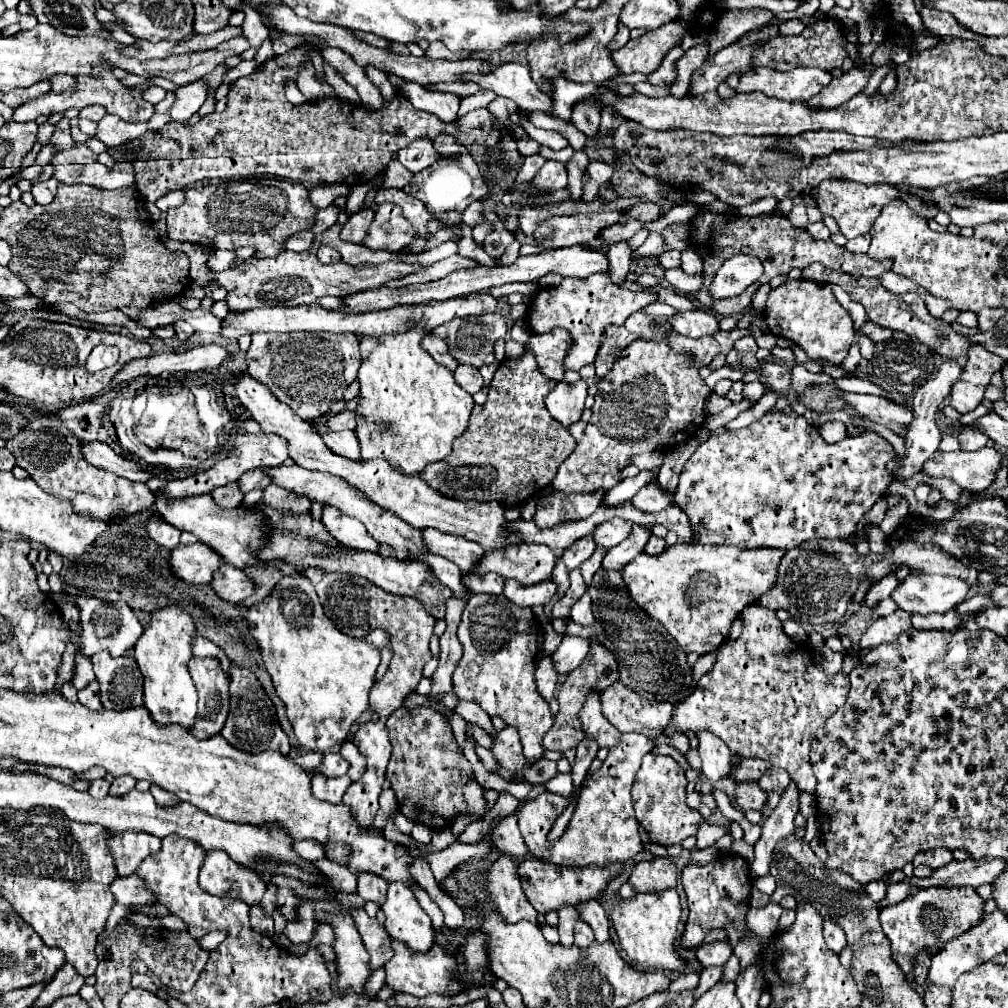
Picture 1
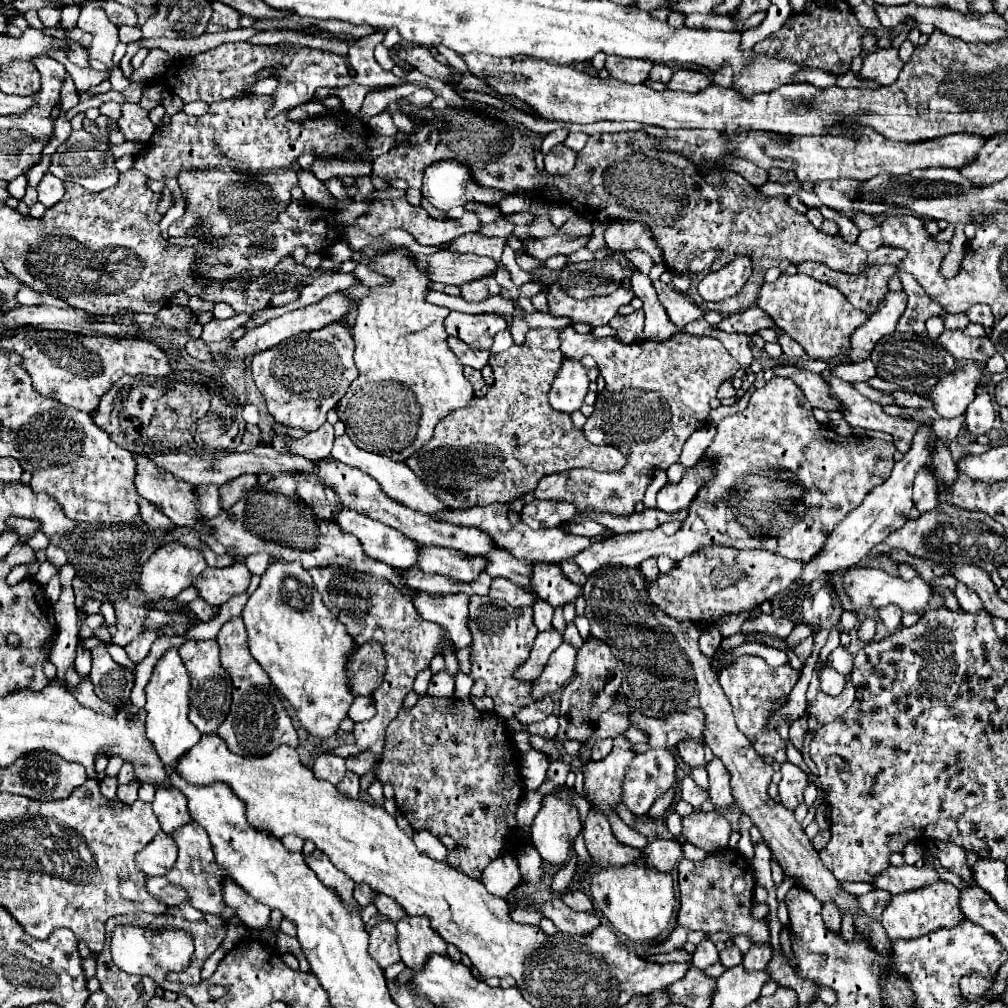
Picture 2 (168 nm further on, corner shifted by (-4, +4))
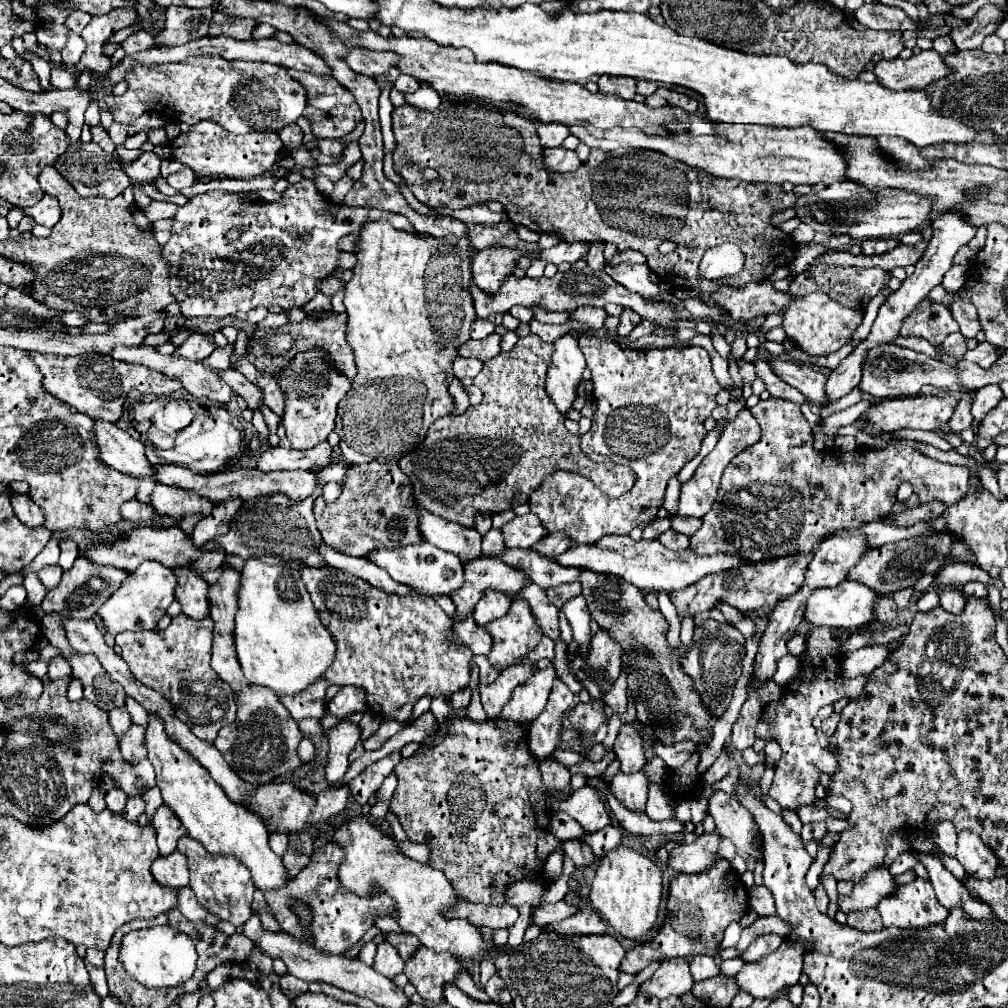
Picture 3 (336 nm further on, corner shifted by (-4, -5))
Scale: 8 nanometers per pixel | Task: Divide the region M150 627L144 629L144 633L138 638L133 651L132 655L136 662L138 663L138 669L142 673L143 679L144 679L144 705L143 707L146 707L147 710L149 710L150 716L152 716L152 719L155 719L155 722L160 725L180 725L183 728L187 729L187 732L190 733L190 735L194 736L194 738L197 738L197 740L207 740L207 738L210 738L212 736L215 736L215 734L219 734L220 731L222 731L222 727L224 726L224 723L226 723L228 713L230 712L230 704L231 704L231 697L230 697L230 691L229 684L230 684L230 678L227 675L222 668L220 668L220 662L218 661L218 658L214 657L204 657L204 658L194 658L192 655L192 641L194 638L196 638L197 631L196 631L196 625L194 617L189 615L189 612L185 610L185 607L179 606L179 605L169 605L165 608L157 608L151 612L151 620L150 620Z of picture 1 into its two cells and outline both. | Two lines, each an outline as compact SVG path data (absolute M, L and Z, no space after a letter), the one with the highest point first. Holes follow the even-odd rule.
M169 605L151 612L150 627L138 638L132 655L144 679L144 705L160 725L192 727L197 713L197 690L190 677L188 663L193 657L192 641L197 631L194 617L185 607Z
M192 657L188 663L190 677L192 677L197 690L197 713L193 726L189 727L187 732L194 736L194 738L197 738L197 740L207 740L207 738L219 734L230 712L231 697L230 691L228 690L230 678L220 668L220 662L218 660L218 658L214 657Z

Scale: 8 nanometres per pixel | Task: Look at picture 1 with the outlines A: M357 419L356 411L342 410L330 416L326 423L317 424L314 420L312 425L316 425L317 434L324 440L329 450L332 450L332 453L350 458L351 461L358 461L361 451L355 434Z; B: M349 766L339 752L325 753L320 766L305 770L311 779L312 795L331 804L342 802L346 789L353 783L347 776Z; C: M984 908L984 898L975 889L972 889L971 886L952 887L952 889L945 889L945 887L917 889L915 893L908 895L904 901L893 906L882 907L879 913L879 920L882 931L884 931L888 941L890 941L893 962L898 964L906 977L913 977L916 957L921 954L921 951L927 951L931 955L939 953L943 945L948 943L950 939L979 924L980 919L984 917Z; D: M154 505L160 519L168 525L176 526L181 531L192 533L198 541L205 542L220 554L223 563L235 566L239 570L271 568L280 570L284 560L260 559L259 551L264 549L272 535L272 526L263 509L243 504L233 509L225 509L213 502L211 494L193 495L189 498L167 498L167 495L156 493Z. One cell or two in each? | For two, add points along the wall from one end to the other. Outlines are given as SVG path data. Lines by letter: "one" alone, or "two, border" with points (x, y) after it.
A: two, border (326, 423), (325, 426), (335, 432), (347, 428), (354, 431)
B: two, border (346, 774), (328, 777), (322, 773), (315, 773), (310, 778)
C: one
D: one

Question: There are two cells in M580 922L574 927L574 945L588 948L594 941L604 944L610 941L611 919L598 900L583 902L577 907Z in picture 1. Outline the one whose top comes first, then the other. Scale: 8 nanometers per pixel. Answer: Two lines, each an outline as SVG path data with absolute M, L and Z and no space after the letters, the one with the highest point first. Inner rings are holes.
M598 900L583 902L577 907L581 920L587 922L595 935L595 941L600 944L610 941L611 919Z
M580 919L574 927L574 945L582 948L588 948L595 941L595 935L592 928Z

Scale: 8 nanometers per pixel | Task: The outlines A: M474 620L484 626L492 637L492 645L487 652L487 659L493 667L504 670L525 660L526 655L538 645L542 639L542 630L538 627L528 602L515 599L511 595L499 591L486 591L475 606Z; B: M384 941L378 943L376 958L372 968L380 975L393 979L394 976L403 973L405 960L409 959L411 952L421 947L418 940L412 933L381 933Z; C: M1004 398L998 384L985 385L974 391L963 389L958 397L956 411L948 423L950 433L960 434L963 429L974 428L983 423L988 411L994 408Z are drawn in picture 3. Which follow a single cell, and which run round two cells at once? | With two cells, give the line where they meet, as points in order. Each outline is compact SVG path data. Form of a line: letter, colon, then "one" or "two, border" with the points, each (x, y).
A: two, border (513, 598), (506, 614), (482, 625)
B: two, border (384, 940), (389, 942), (404, 960)
C: two, border (962, 395), (964, 394), (970, 402), (970, 413), (974, 425)

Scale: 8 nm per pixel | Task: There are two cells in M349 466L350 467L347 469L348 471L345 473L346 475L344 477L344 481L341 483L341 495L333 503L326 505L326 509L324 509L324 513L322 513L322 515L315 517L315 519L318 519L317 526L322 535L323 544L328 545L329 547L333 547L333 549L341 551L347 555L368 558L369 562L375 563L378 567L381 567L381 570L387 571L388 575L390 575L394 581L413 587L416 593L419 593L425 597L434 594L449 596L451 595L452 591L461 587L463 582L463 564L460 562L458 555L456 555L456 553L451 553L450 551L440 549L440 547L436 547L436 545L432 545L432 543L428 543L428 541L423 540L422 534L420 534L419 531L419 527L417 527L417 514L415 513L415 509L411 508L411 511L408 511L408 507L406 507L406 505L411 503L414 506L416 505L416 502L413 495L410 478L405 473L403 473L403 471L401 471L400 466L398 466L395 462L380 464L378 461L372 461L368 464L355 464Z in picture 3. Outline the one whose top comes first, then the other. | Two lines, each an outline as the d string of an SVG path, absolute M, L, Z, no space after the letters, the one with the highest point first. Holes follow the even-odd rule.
M372 461L368 464L349 465L342 484L342 493L333 503L326 505L324 513L318 515L318 530L322 535L323 544L333 547L344 554L366 557L373 548L382 545L385 547L404 547L423 540L417 527L417 514L415 509L408 511L408 503L416 505L410 478L401 471L395 462L380 464Z
M421 540L421 542L405 545L404 547L385 547L384 545L373 548L372 551L368 553L366 558L369 562L375 563L381 570L387 571L388 575L394 579L397 583L404 583L413 587L416 593L419 593L425 597L429 595L451 595L452 591L456 588L461 587L463 582L463 564L460 562L460 558L456 553L451 553L450 551L445 551L428 543L428 541Z

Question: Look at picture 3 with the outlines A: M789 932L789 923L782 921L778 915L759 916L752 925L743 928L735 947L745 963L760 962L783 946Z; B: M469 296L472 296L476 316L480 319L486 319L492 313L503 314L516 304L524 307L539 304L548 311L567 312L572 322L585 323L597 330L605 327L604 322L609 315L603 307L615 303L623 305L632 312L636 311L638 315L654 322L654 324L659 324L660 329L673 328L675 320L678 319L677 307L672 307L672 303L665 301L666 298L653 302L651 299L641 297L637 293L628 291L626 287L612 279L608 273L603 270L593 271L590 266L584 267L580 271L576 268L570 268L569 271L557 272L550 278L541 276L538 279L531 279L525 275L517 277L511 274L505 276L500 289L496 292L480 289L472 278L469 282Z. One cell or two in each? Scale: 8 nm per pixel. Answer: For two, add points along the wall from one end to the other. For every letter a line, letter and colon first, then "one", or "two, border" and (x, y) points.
A: two, border (784, 938), (780, 934), (773, 932), (761, 934), (743, 951), (742, 955)
B: two, border (602, 308), (585, 305), (568, 313)

